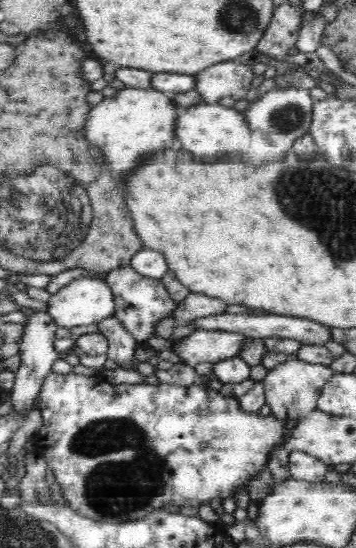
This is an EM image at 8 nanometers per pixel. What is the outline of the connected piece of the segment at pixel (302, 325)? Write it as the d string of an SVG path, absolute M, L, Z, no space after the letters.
M225 312L223 314L209 315L203 319L190 321L194 325L195 330L220 330L229 332L245 333L245 336L250 338L265 338L265 337L279 337L295 339L303 345L317 345L325 346L326 343L332 340L329 327L306 318L295 318L292 316L276 315L266 313L263 315L230 315Z

